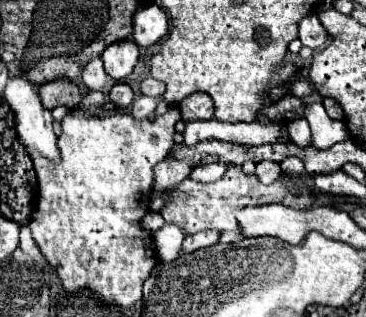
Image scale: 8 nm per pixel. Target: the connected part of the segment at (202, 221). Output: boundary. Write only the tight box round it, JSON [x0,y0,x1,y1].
[161,165,313,233]

